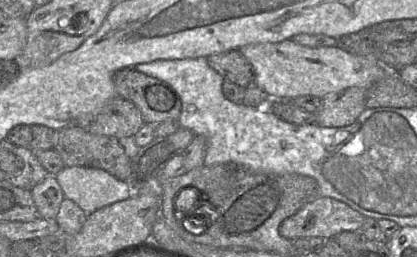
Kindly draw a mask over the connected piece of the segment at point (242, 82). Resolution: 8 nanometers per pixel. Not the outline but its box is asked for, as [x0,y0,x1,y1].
[207,51,255,89]

